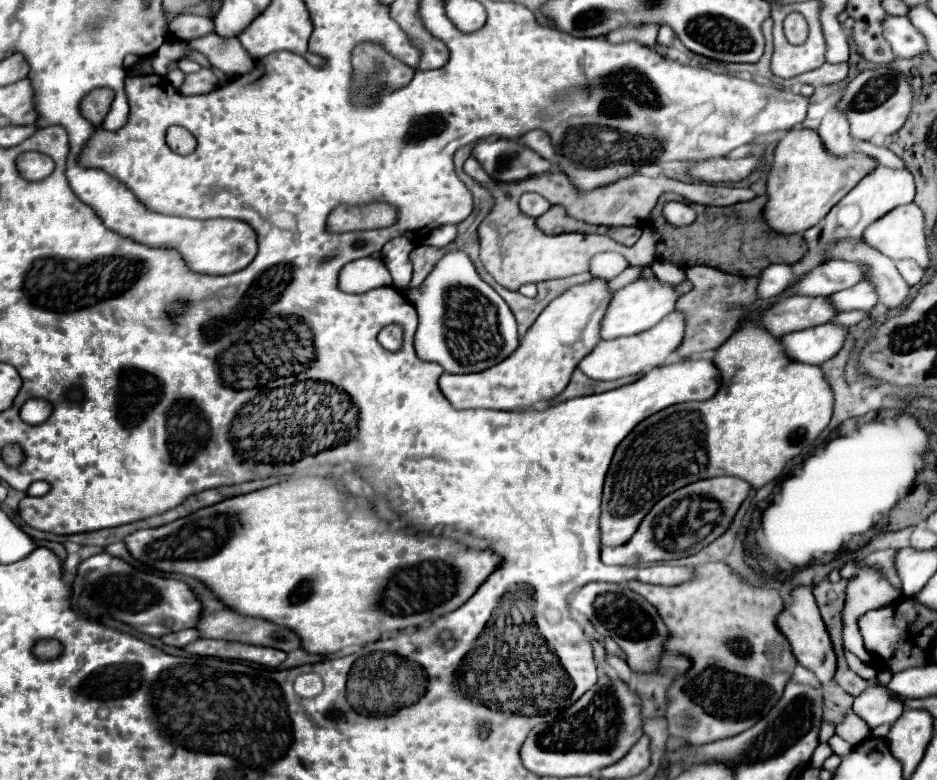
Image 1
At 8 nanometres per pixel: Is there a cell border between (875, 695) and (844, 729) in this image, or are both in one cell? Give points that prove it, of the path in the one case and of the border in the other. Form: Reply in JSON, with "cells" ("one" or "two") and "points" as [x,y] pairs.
{"cells":"two","points":[[852,711],[855,714],[858,714],[863,720],[865,720],[865,722],[869,725],[869,728],[872,729]]}

